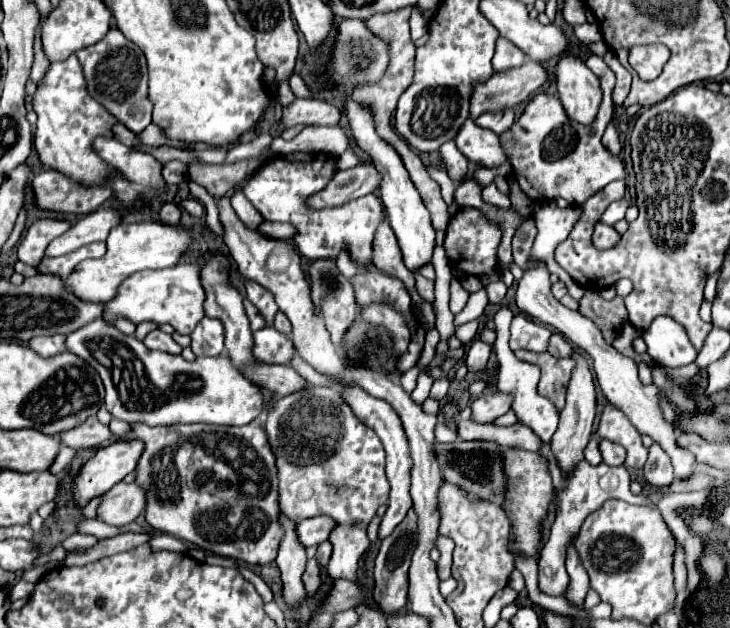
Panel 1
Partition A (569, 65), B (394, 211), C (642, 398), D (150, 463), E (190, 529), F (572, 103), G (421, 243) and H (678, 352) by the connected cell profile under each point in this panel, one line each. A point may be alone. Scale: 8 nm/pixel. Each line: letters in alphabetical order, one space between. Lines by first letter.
A F
B G
C
D E
H

